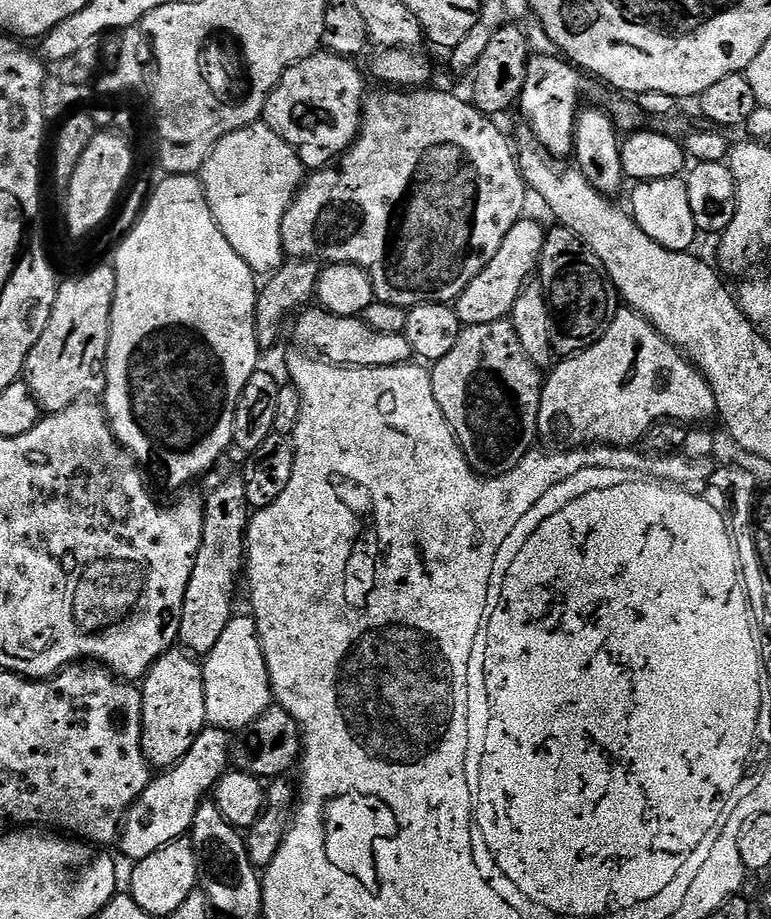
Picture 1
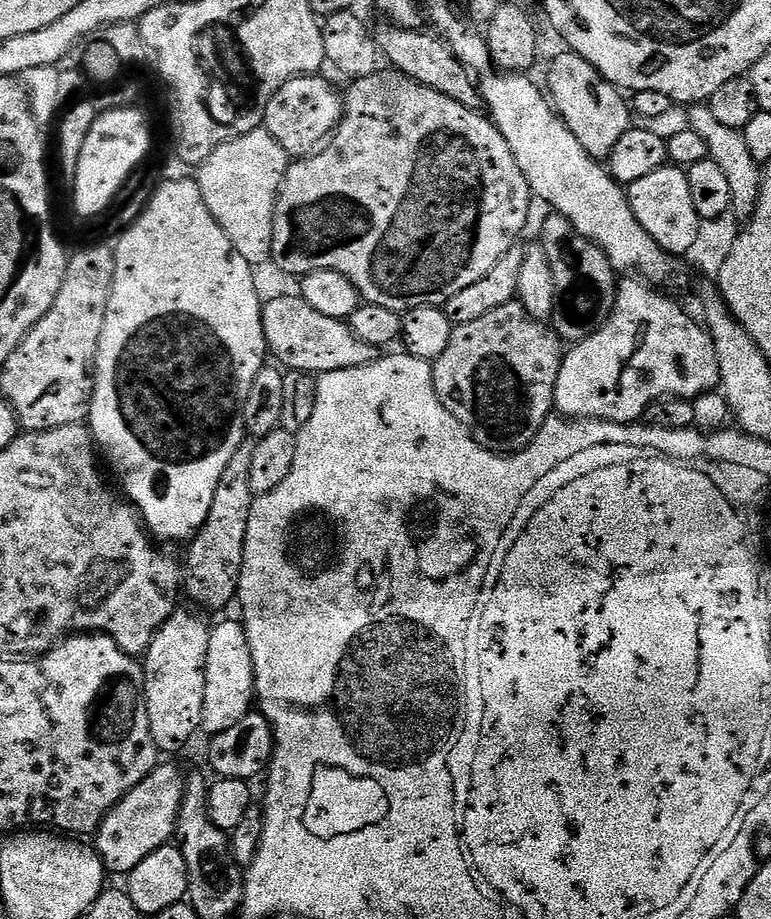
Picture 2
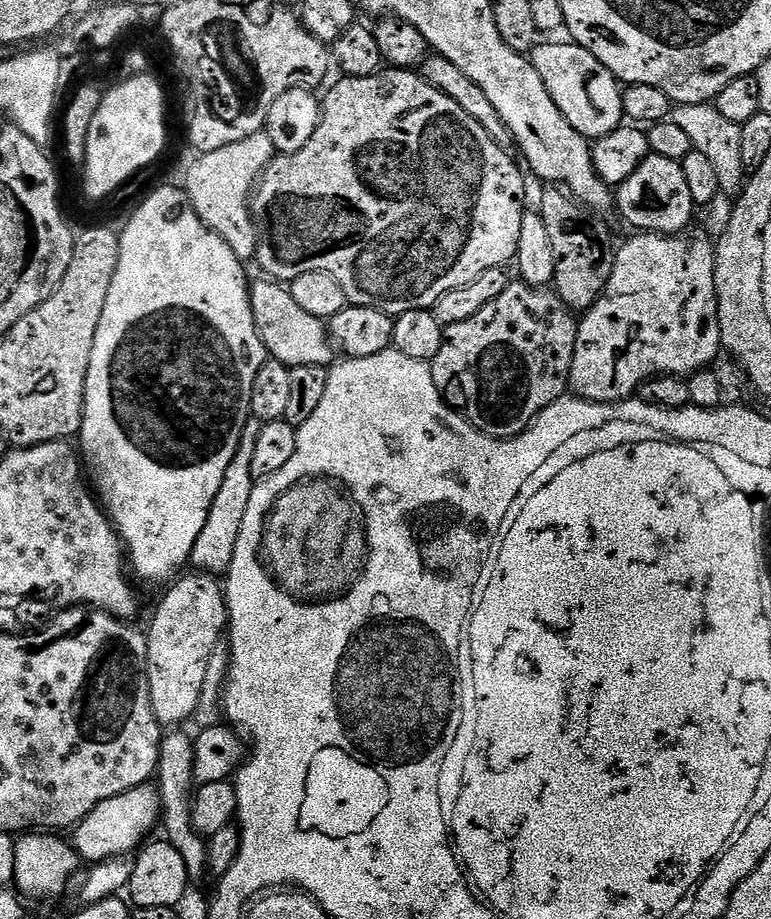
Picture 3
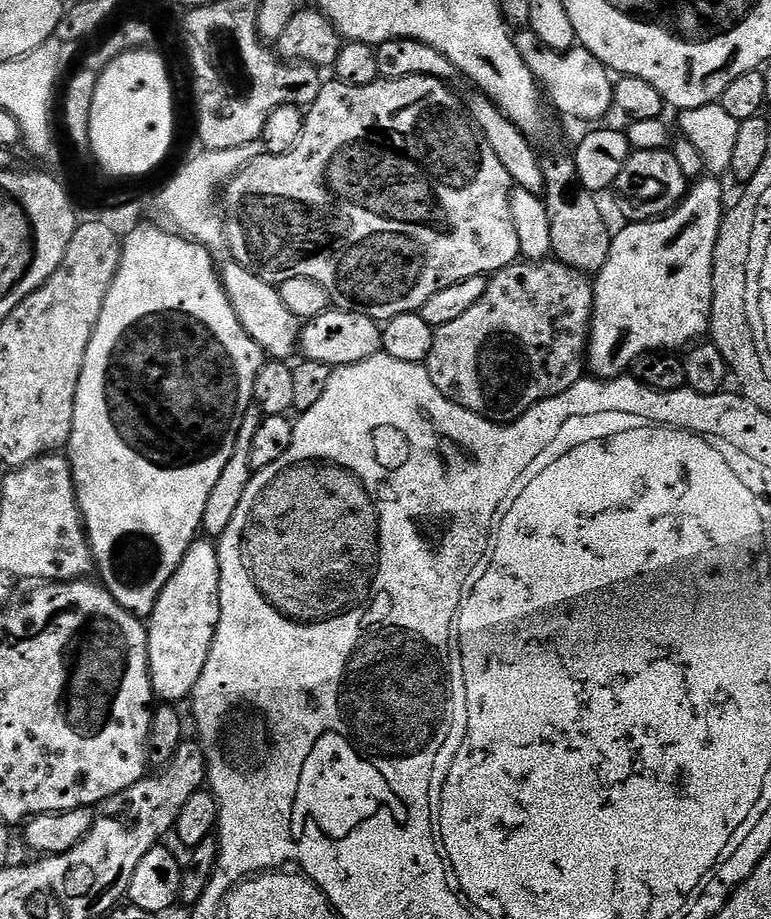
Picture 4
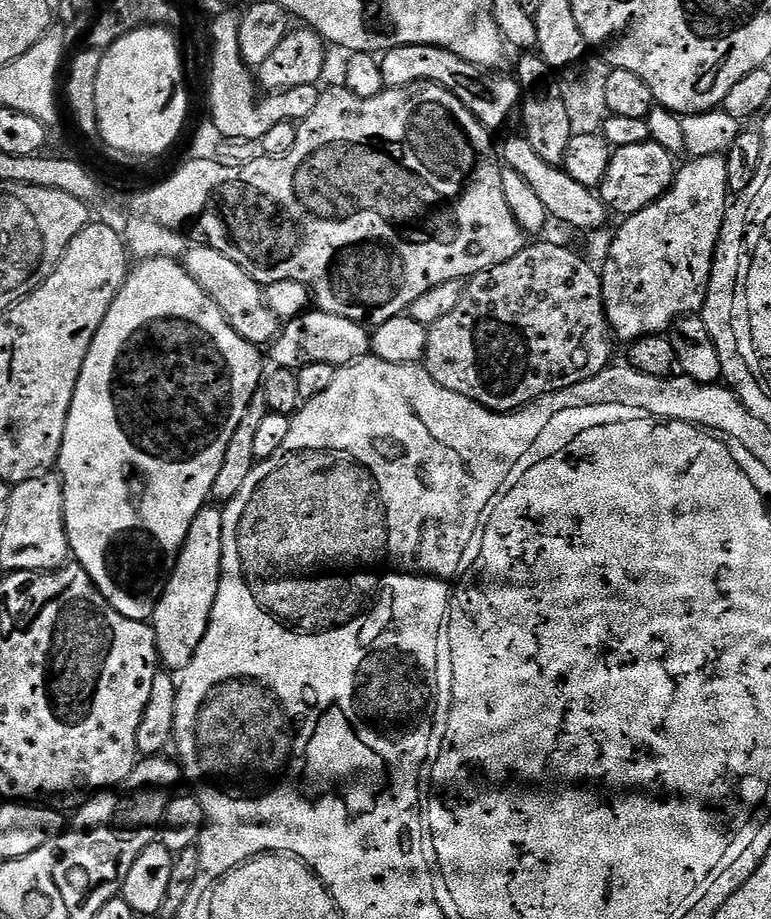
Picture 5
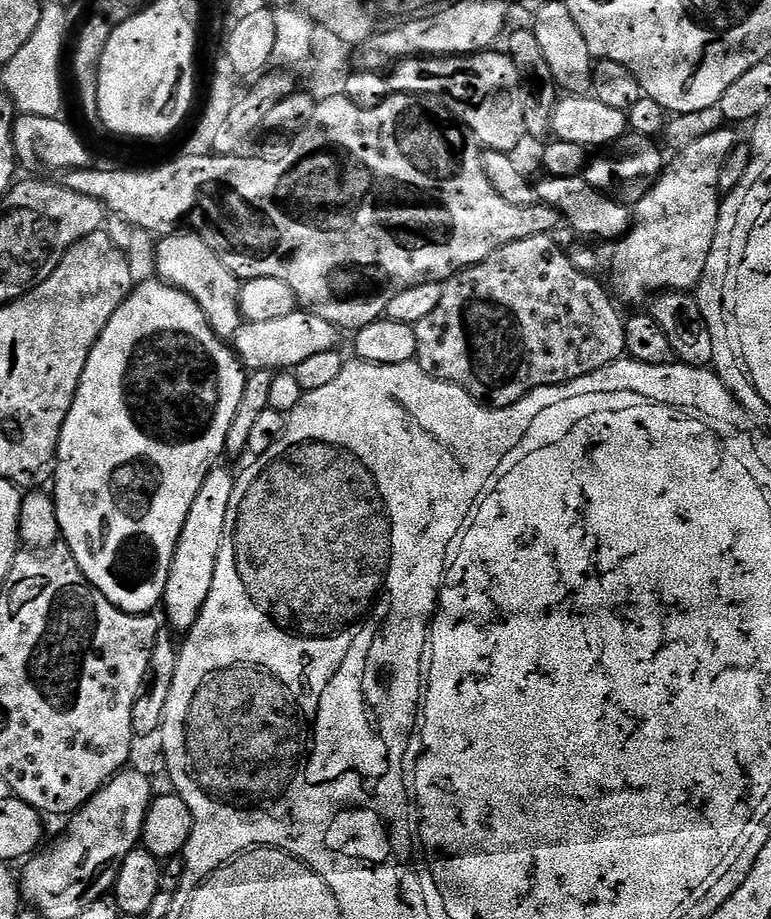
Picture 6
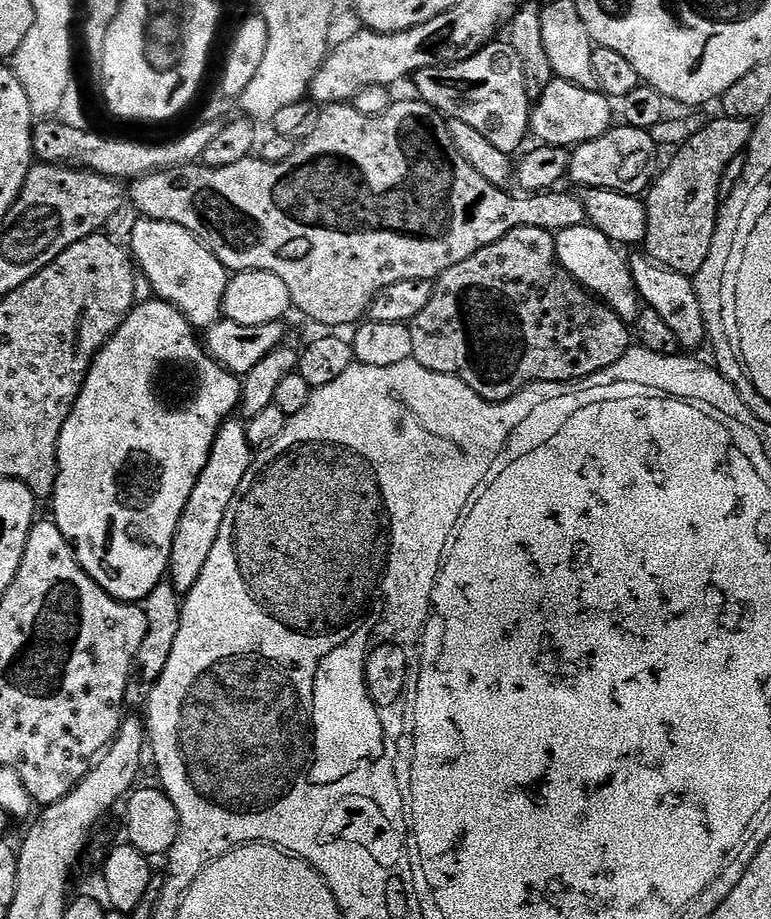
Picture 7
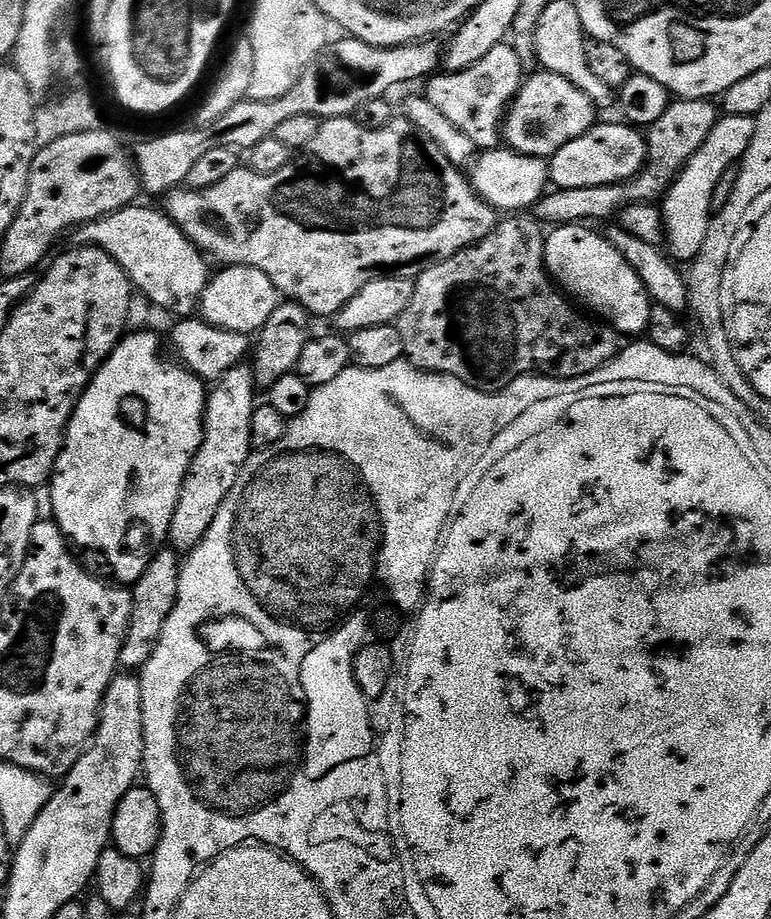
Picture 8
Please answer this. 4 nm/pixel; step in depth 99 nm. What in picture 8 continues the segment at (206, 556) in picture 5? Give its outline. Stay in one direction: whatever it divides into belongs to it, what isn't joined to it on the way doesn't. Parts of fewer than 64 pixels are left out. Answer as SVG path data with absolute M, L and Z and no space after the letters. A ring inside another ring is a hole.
M247 363L231 368L225 376L215 381L209 391L208 405L204 411L204 441L194 462L190 462L178 506L174 506L174 518L170 518L168 540L177 553L193 552L202 538L206 538L206 530L210 530L222 502L226 502L230 490L234 490L238 474L253 453L250 418L256 409L256 395L256 379Z

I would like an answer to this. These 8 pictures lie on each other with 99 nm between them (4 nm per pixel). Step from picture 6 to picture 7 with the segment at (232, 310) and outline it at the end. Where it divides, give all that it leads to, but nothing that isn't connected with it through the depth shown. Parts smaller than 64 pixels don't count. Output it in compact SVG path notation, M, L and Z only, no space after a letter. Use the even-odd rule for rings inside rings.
M137 219L137 224L132 228L132 244L130 255L143 279L150 282L153 293L167 304L172 304L179 310L189 324L197 330L207 330L209 326L221 319L224 310L224 294L230 279L229 269L223 262L190 230L178 226L174 222L161 220Z

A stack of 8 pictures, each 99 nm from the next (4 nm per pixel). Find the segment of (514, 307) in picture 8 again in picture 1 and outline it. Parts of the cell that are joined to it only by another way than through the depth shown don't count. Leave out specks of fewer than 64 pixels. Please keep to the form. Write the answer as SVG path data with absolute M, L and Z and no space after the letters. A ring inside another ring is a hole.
M505 318L498 322L486 322L485 324L469 324L461 327L458 342L454 342L454 350L446 354L446 358L435 361L430 368L432 374L432 385L434 386L434 398L438 398L438 406L446 418L446 422L452 427L452 432L456 440L460 443L460 449L464 451L464 457L468 459L468 465L472 467L478 475L485 478L494 476L505 476L510 470L514 470L526 458L526 454L533 451L537 443L538 433L538 410L540 409L540 389L542 387L542 372L530 362L526 350L522 350L522 342L518 342L518 334L514 330L511 319Z

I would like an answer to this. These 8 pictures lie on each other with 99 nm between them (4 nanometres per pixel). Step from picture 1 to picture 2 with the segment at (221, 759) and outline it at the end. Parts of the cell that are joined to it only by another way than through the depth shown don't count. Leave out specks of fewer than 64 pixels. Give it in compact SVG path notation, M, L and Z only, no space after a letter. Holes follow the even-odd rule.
M157 763L156 769L126 798L122 798L106 814L100 829L94 834L94 847L100 855L109 873L127 874L142 862L142 858L150 858L154 850L165 847L176 835L176 819L184 797L184 781L186 772L176 764Z

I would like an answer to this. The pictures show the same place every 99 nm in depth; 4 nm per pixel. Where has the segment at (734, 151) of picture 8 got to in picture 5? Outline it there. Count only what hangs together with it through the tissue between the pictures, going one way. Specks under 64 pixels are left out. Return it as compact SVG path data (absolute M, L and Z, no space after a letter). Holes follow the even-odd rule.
M697 156L677 171L671 188L660 200L638 210L623 221L620 233L608 248L608 261L600 272L604 313L611 335L617 341L631 342L644 336L667 333L675 320L699 313L708 297L712 277L712 259L728 212L730 191L724 156Z

